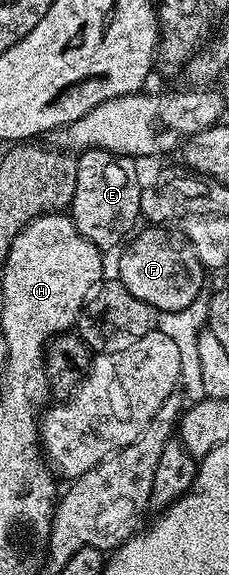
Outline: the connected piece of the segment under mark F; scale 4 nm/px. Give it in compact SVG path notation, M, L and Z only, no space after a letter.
M145 229L149 230L143 231L141 235L138 233L120 251L122 254L117 262L116 277L129 289L131 296L139 296L139 300L151 304L158 312L179 312L187 309L200 296L201 285L207 277L205 267L188 245L180 246L179 243L156 234L153 231L156 229Z

